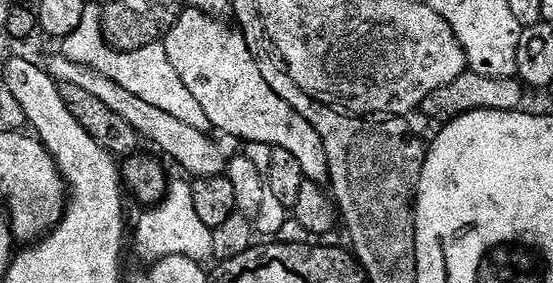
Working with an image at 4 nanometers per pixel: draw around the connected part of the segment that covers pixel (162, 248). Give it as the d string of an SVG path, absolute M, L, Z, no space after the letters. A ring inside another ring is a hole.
M170 180L164 197L156 205L146 208L145 214L137 221L137 251L148 263L165 261L171 255L183 255L199 262L204 262L205 257L213 257L213 230L195 215L195 203L191 203L193 187L188 180L185 181Z

